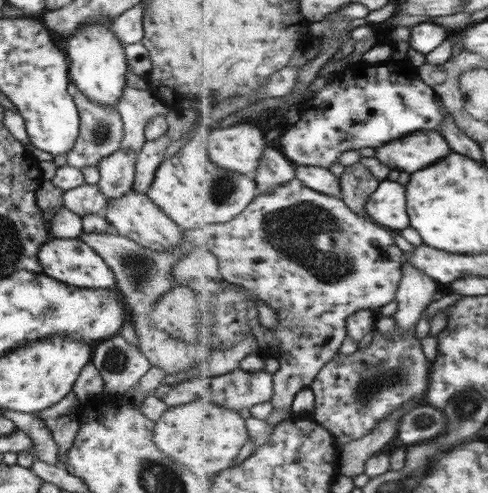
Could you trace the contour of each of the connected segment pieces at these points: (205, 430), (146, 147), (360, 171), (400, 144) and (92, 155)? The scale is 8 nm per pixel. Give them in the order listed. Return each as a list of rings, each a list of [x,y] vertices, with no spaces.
[[[206,398],[176,408],[168,408],[164,416],[156,422],[154,430],[154,444],[168,458],[194,470],[202,472],[210,470],[214,474],[234,466],[234,460],[240,456],[250,437],[247,419],[242,412],[216,403],[212,404],[210,399]]]
[[[168,133],[160,136],[158,140],[148,140],[143,145],[141,152],[137,154],[135,163],[135,180],[133,190],[146,195],[152,185],[156,170],[165,160],[164,153],[172,140]]]
[[[359,163],[347,169],[340,178],[344,199],[356,213],[367,216],[366,206],[372,195],[378,191],[381,181],[366,164]]]
[[[440,131],[416,132],[416,136],[408,136],[404,140],[396,140],[396,144],[386,144],[377,149],[377,158],[392,166],[395,170],[418,172],[432,164],[442,162],[455,152],[450,141]]]
[[[80,90],[76,92],[73,99],[79,112],[79,134],[71,152],[67,153],[66,165],[78,169],[98,167],[106,156],[111,156],[120,149],[120,141],[124,137],[122,118],[115,106],[96,104],[96,102],[88,100]]]

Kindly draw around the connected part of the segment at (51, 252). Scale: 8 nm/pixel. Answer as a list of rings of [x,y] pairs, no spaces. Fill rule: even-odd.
[[[54,238],[40,246],[37,254],[42,272],[50,278],[78,288],[110,289],[115,285],[115,274],[103,258],[82,239]]]

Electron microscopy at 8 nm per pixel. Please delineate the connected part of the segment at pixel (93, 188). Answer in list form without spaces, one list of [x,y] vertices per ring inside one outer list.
[[[82,184],[79,188],[64,192],[63,207],[77,216],[96,214],[104,217],[107,198],[96,185]]]

